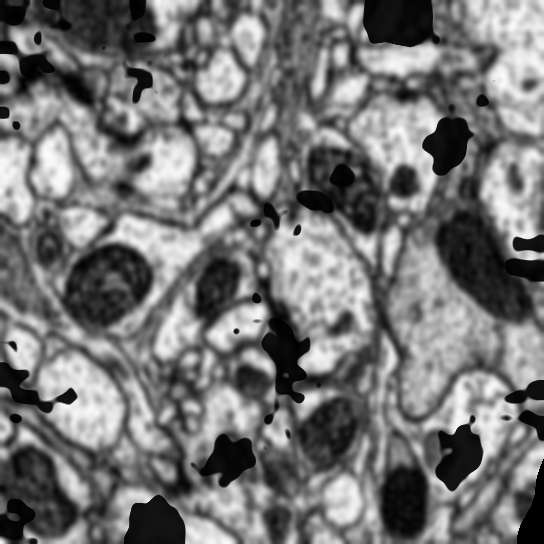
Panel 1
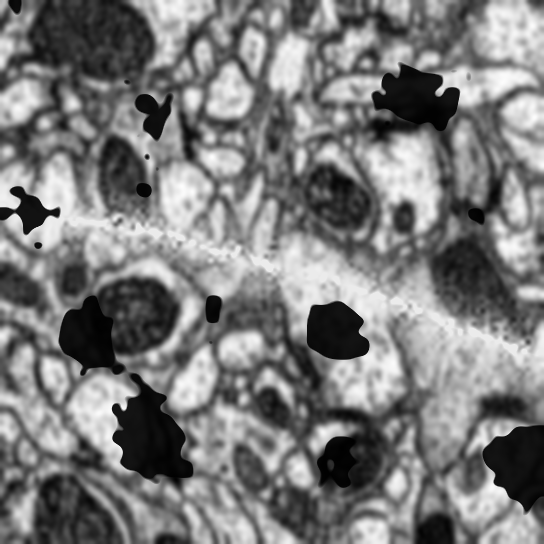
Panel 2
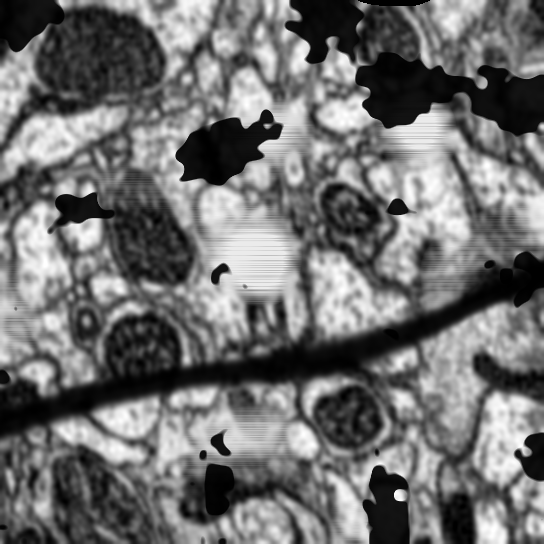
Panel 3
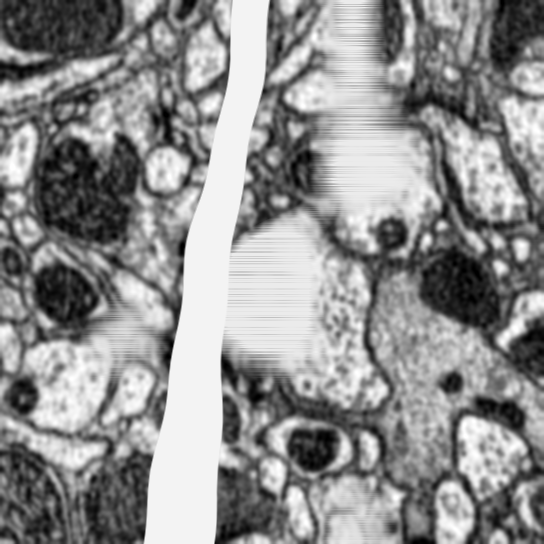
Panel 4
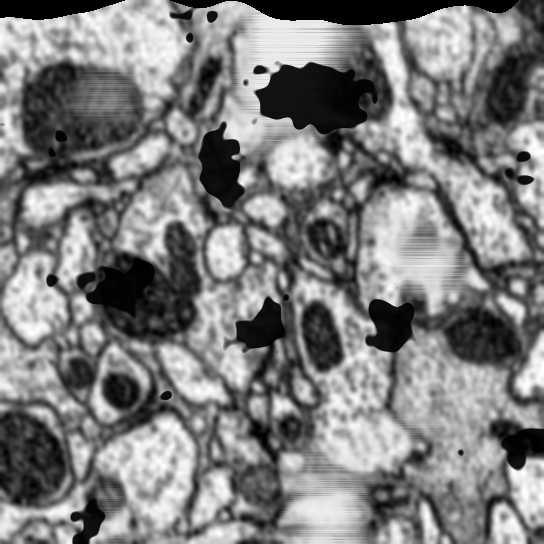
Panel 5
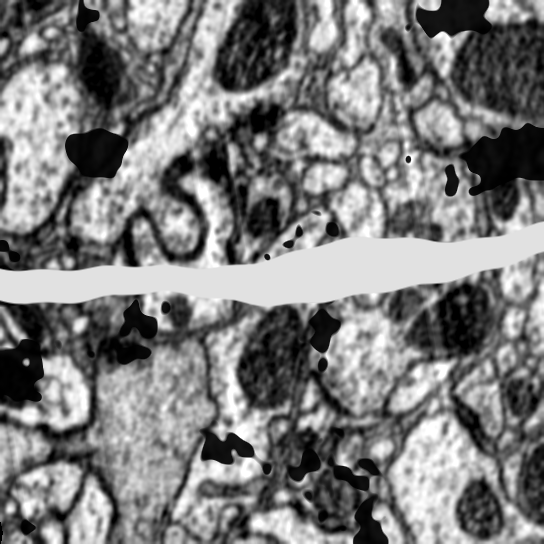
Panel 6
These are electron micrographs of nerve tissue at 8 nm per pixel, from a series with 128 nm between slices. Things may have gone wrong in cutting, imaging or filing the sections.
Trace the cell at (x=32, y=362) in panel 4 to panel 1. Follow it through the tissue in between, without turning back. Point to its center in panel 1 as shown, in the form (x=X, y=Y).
(x=84, y=405)

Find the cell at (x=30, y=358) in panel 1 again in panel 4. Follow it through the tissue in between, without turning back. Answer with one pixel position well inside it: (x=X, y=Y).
(x=10, y=345)

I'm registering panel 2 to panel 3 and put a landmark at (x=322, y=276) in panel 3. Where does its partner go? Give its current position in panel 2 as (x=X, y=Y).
(x=287, y=250)

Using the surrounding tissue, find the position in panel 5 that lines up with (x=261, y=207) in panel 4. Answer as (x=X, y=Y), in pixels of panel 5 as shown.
(x=283, y=282)

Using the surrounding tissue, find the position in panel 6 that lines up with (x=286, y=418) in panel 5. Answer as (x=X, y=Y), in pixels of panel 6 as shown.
(x=304, y=437)

